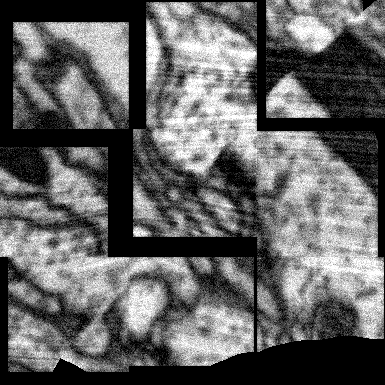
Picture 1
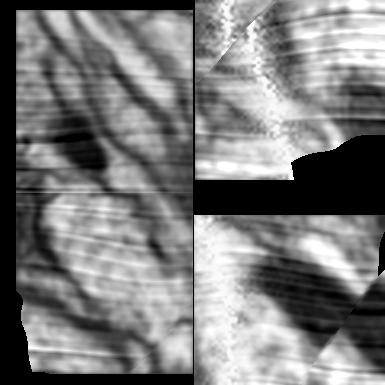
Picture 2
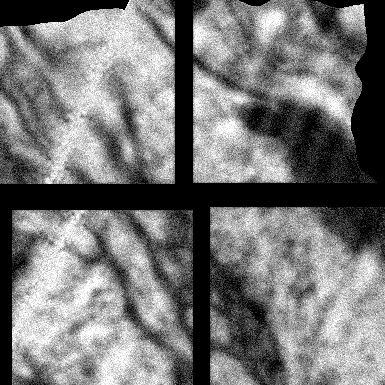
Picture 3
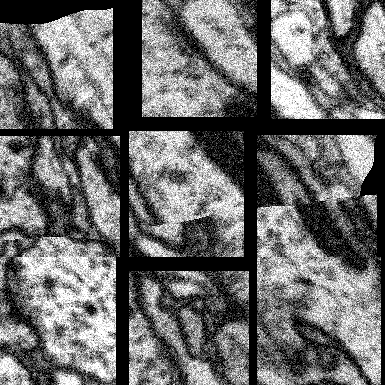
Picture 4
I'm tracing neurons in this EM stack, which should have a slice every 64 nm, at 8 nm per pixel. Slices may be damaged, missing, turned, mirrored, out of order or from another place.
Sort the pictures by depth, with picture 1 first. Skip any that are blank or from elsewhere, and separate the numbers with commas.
1, 2, 3, 4

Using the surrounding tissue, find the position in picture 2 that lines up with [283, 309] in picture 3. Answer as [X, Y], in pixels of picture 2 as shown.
[299, 6]

